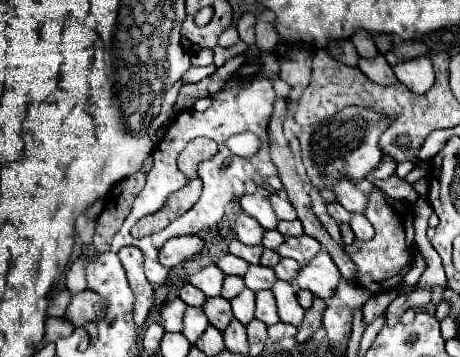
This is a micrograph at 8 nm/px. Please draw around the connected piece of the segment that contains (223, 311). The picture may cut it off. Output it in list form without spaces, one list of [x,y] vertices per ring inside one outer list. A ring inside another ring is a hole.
[[[208,298],[206,304],[204,304],[204,312],[210,320],[210,324],[218,330],[224,330],[230,322],[232,322],[232,308],[230,308],[230,302],[224,300],[224,298]]]

